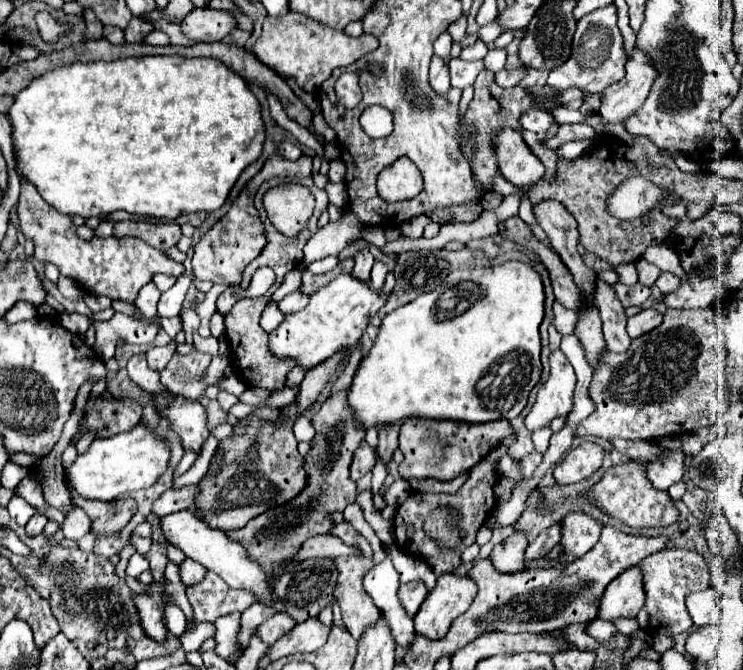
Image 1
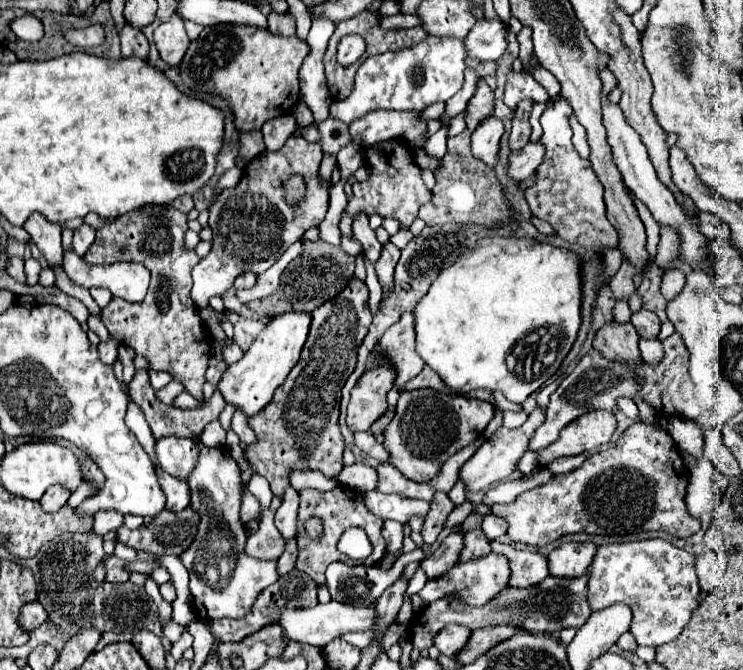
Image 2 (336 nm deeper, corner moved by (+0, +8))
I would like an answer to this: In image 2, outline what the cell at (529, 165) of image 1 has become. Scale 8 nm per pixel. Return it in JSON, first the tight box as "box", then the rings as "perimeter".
{"box":[464,82,494,132],"perimeter":[[[478,82],[476,84],[476,94],[468,100],[468,106],[466,106],[466,112],[464,112],[464,118],[466,118],[466,128],[472,132],[476,130],[476,126],[492,114],[494,110],[494,92],[492,88],[486,84],[486,82]]]}

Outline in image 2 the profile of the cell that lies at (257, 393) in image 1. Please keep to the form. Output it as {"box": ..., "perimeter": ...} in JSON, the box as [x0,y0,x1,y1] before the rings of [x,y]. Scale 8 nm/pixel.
{"box":[157,381,185,406],"perimeter":[[[171,381],[168,385],[157,392],[157,397],[164,404],[172,406],[173,400],[184,390],[185,388],[180,382]]]}

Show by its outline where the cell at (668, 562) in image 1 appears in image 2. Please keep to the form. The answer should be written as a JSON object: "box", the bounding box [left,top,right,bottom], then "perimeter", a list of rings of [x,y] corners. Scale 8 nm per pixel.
{"box":[588,538,700,648],"perimeter":[[[662,538],[598,546],[590,564],[588,606],[592,612],[598,612],[622,602],[632,610],[628,632],[636,638],[638,646],[656,648],[668,644],[682,632],[692,610],[698,606],[700,586],[694,562],[694,554],[680,550]]]}

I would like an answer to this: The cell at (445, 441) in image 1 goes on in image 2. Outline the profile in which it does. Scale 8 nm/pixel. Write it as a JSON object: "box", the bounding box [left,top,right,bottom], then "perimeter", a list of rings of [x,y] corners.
{"box":[384,390,494,482],"perimeter":[[[436,390],[400,392],[396,414],[384,430],[384,446],[392,454],[392,464],[412,482],[430,482],[442,464],[474,442],[494,418],[492,404],[466,396],[452,396]]]}

